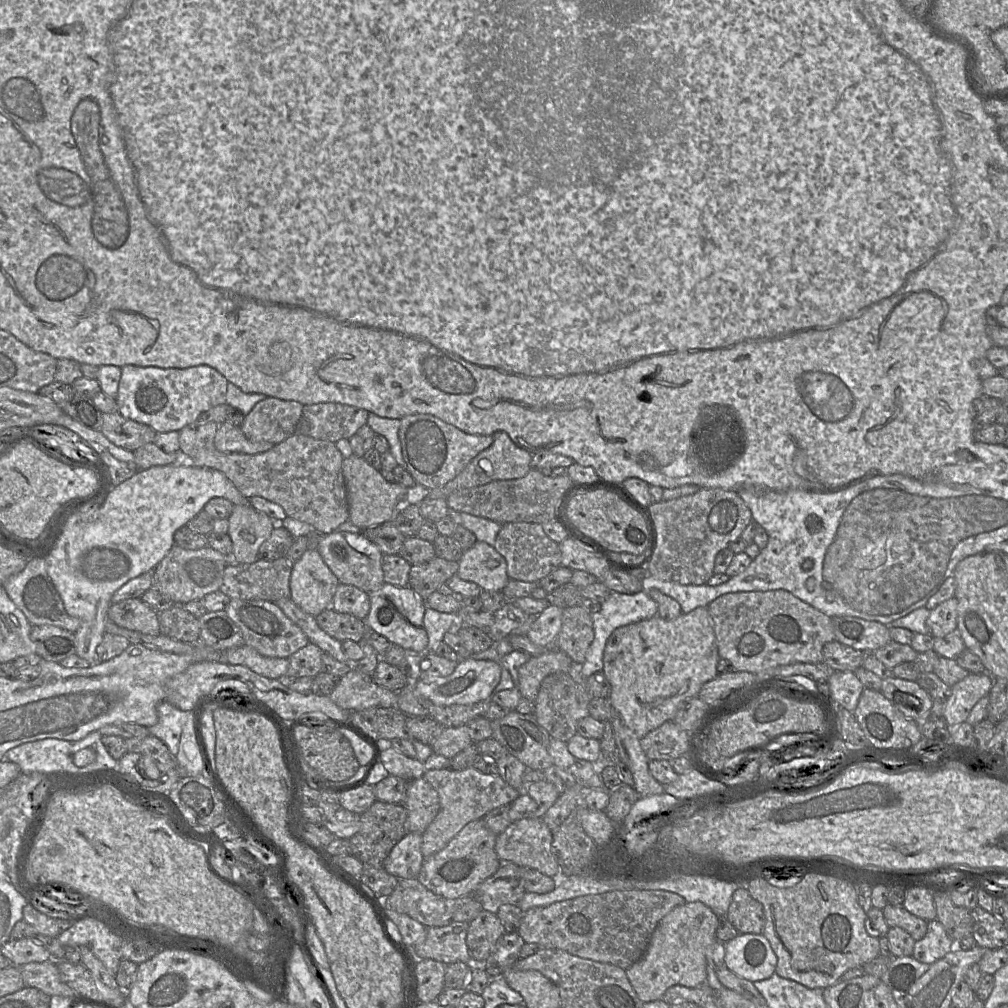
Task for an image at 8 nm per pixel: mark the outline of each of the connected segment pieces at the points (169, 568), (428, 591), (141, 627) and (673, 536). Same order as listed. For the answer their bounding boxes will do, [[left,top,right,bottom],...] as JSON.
[[151,543,228,605],[408,557,458,602],[108,598,160,635],[648,488,752,585]]

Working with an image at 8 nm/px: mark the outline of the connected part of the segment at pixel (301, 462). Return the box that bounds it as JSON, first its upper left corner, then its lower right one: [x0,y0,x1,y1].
[179,422,348,534]

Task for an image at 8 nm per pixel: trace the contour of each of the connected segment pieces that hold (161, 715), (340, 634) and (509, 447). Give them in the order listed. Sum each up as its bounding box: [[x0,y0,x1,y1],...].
[[147,701,189,756],[315,607,368,642],[425,432,531,498]]

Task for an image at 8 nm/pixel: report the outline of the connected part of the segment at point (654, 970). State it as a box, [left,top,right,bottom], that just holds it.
[626,902,718,1002]

